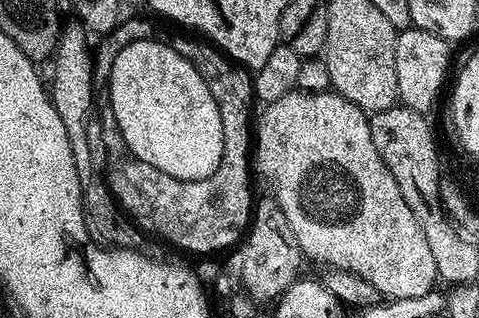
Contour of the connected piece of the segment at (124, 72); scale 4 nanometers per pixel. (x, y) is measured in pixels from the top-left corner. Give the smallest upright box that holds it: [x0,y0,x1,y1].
[107,37,227,180]

